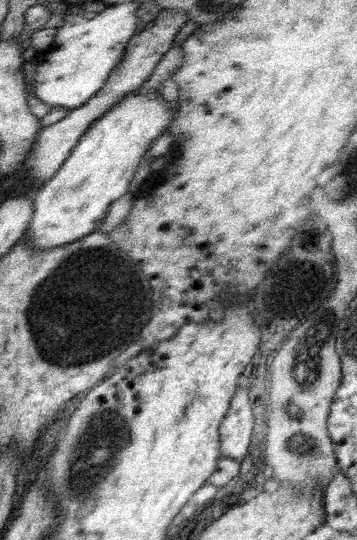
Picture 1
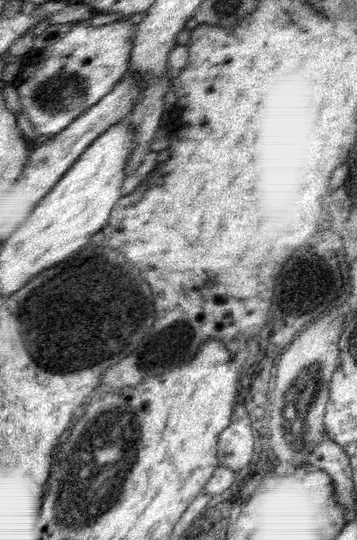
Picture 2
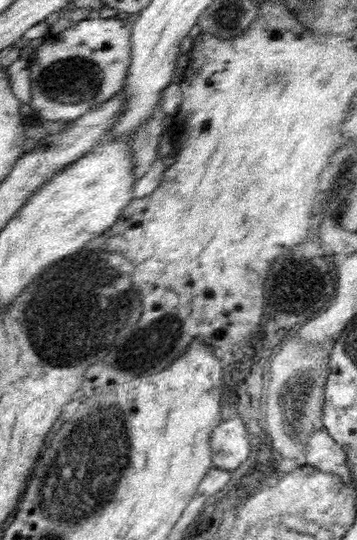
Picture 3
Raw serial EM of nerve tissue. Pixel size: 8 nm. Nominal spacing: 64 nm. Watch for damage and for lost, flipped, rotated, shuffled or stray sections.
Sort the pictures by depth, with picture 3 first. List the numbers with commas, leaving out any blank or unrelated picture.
3, 2, 1

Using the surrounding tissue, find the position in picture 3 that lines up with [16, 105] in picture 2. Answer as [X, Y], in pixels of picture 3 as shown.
[27, 87]

